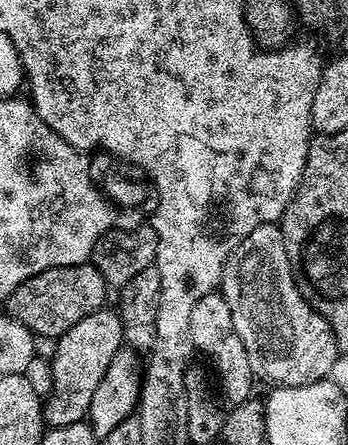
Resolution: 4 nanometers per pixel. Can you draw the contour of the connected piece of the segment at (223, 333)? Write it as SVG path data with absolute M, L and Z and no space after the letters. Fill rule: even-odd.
M222 293L210 294L197 302L190 316L190 338L196 351L200 355L207 356L217 368L219 396L226 409L236 407L237 404L252 397L255 377L249 365L249 358L245 353L245 346L233 328L233 318L229 313L228 302L224 300Z

